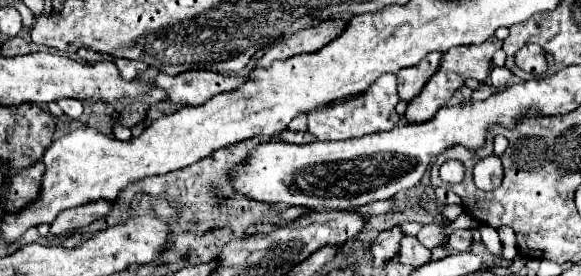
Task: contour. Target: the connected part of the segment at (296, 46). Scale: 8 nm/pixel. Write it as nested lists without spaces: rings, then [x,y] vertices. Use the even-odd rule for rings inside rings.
[[[328,19],[314,27],[300,29],[298,33],[282,39],[278,43],[278,47],[272,47],[270,51],[266,51],[258,59],[256,67],[268,69],[272,61],[284,61],[284,59],[290,59],[300,53],[314,53],[314,51],[322,49],[326,43],[330,43],[330,39],[336,39],[338,31],[342,31],[342,27],[346,27],[344,19]]]

